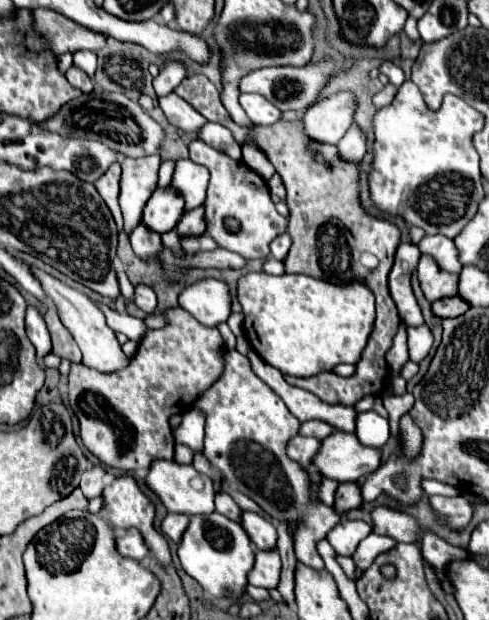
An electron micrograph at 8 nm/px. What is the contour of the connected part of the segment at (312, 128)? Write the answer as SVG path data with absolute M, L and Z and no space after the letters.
M338 92L326 100L312 104L302 116L302 130L308 138L338 144L354 122L356 100L350 92Z

